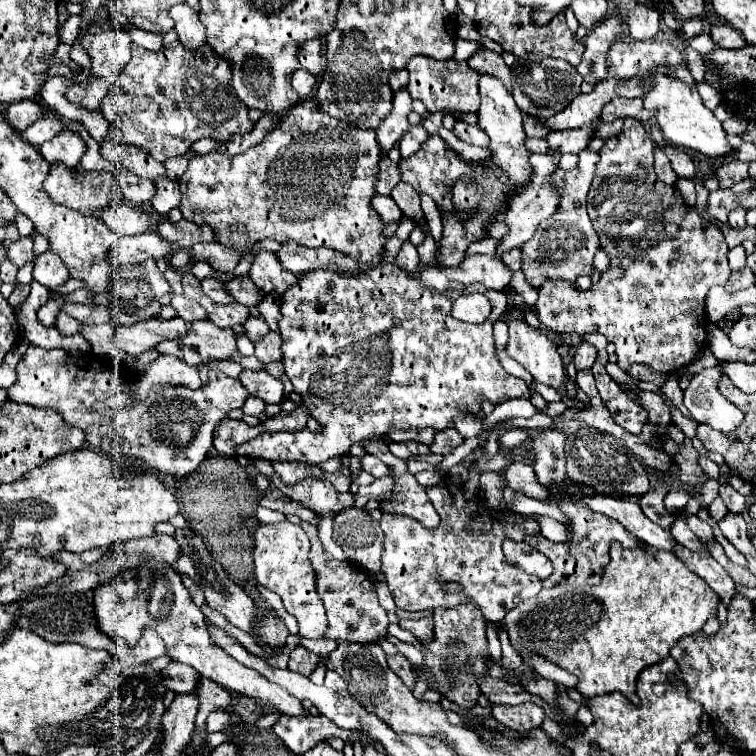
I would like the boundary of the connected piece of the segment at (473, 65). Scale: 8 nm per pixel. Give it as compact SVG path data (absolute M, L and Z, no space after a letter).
M482 47L482 49L478 49L466 63L468 63L470 69L474 69L474 71L478 71L478 73L488 73L488 75L500 79L508 91L512 89L512 85L510 85L510 83L512 83L512 71L510 71L510 67L504 63L502 55L490 51L490 49L486 49L486 47Z

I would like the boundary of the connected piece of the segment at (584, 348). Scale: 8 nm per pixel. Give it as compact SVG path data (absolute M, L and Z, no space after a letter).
M582 339L582 343L576 347L572 359L576 363L576 369L588 369L596 361L596 347L590 345L586 339Z

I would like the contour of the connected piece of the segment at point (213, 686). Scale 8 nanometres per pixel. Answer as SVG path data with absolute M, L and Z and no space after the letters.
M202 679L200 681L200 705L198 705L198 715L196 715L196 729L194 729L194 735L192 735L192 743L204 743L206 739L206 731L204 731L204 723L206 723L206 717L216 711L216 709L226 709L230 703L232 703L232 695L222 687L218 685L216 681L208 681L208 679Z

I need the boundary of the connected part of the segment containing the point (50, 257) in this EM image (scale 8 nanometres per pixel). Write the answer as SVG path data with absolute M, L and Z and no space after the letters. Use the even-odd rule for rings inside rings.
M46 251L46 253L38 255L38 259L34 263L34 279L52 291L52 289L64 285L70 279L70 273L68 273L66 265L60 261L60 257L56 257L56 253Z

